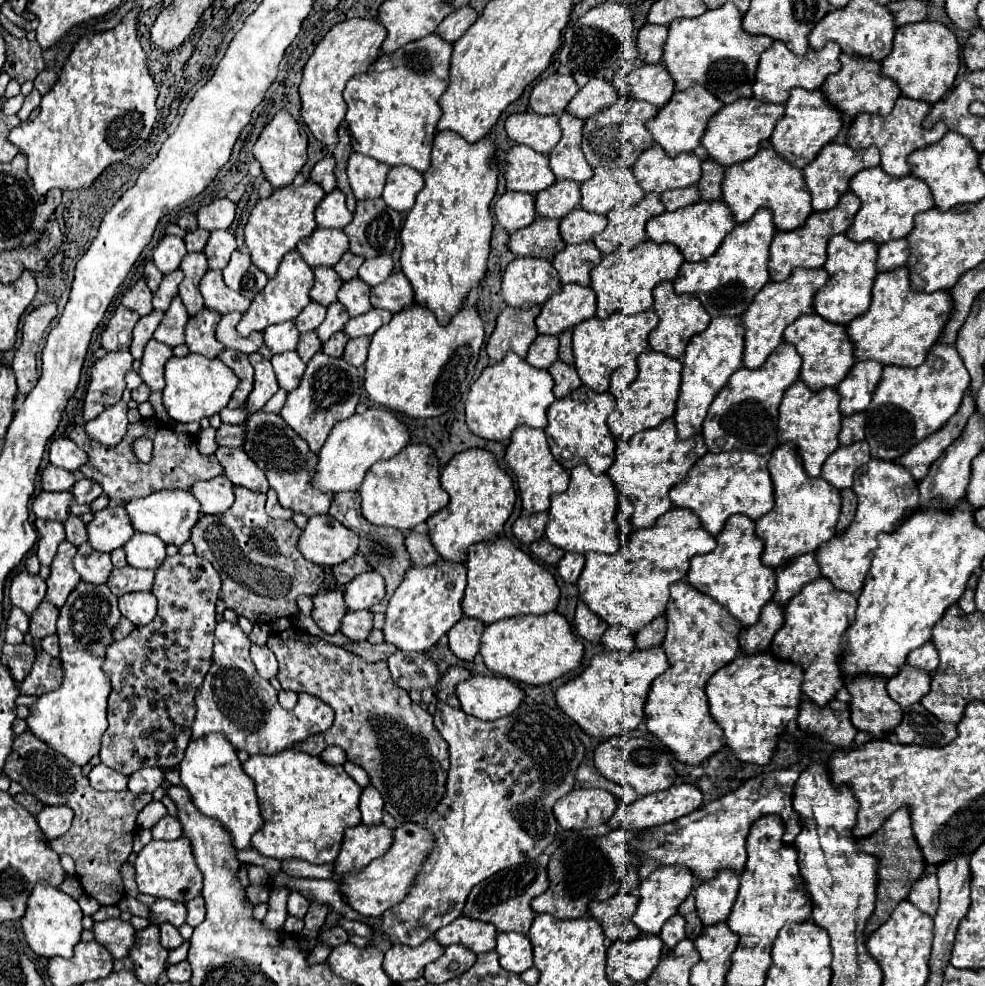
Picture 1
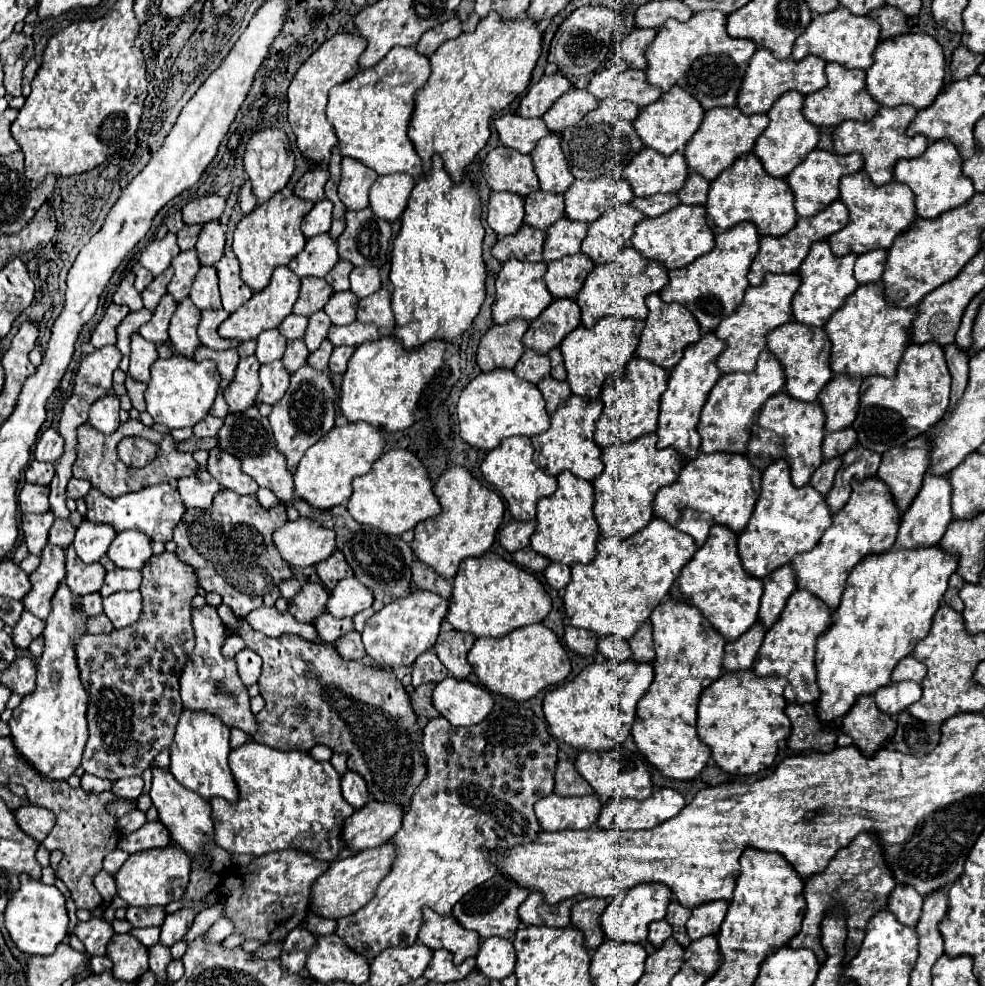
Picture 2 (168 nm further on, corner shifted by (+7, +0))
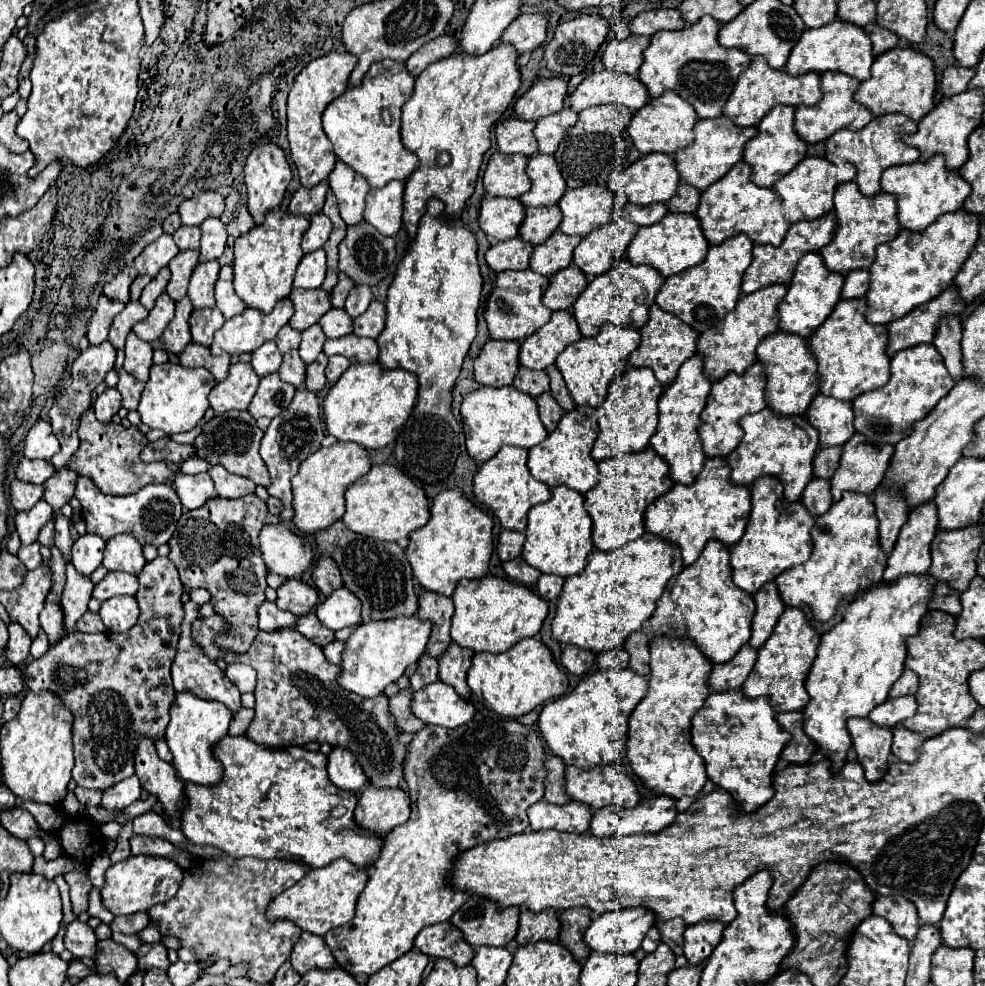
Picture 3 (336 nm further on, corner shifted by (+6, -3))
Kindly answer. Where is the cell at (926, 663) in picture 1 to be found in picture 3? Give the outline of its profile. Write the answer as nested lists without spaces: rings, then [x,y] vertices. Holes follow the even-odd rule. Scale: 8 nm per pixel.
[[[906,668],[902,672],[902,676],[894,682],[890,696],[896,698],[896,696],[904,696],[904,694],[916,694],[916,690],[918,690],[918,674]]]

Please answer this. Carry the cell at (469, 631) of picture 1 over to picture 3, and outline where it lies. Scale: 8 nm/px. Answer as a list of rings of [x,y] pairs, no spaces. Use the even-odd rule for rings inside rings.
[[[452,642],[448,646],[448,650],[438,658],[440,680],[454,686],[454,690],[466,700],[470,700],[470,688],[466,684],[466,672],[472,664],[472,656],[474,656],[474,650],[456,646],[456,642]]]

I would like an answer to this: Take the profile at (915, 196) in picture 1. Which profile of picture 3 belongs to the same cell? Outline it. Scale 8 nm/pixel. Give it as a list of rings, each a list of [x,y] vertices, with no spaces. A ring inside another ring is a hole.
[[[842,182],[834,194],[834,212],[838,216],[836,238],[820,250],[824,264],[840,274],[848,274],[852,270],[870,268],[876,258],[876,246],[882,242],[890,242],[900,232],[898,222],[898,200],[892,194],[880,192],[874,196],[866,196],[858,190],[856,182]]]

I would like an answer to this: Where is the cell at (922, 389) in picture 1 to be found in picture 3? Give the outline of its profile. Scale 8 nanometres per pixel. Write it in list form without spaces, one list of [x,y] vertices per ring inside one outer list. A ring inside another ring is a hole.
[[[918,344],[914,348],[900,350],[894,354],[890,362],[890,380],[886,386],[870,390],[854,398],[854,428],[864,434],[866,440],[874,446],[892,444],[896,446],[902,438],[906,438],[914,424],[922,420],[954,386],[940,352],[934,344]]]

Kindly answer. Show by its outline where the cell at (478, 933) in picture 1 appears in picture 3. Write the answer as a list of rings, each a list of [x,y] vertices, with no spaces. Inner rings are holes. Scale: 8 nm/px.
[[[452,922],[426,926],[418,936],[414,946],[426,956],[448,958],[456,966],[466,966],[472,962],[474,948],[464,940],[464,934],[458,932]]]

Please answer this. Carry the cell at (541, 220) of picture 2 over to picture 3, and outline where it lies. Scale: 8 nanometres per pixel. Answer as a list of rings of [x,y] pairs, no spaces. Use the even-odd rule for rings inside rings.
[[[526,206],[526,218],[520,224],[520,236],[530,244],[540,244],[562,222],[562,214],[558,206]]]

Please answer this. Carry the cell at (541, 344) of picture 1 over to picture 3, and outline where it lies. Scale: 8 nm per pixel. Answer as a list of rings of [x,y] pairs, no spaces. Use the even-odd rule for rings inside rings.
[[[520,366],[514,378],[514,386],[536,398],[542,392],[548,392],[548,374],[544,370],[530,370]]]

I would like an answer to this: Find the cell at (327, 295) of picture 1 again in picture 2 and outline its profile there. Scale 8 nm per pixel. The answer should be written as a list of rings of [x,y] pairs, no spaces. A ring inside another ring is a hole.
[[[305,277],[305,279],[301,279],[301,291],[299,291],[299,299],[293,307],[293,313],[311,317],[313,313],[323,309],[323,305],[329,301],[331,295],[333,295],[333,289],[327,285],[325,279]]]

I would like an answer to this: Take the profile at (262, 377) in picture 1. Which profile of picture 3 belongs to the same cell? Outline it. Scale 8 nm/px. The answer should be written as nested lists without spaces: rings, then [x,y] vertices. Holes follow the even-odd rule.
[[[234,362],[226,380],[218,382],[210,392],[210,406],[216,414],[228,410],[246,410],[258,388],[258,374],[246,362]]]

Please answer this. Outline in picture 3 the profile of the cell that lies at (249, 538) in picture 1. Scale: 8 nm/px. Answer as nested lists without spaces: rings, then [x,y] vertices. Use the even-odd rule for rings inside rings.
[[[256,494],[246,498],[210,498],[202,508],[186,512],[178,530],[172,534],[170,560],[180,572],[180,580],[188,590],[206,588],[212,594],[212,604],[220,616],[228,620],[232,630],[218,636],[218,646],[234,652],[246,652],[258,634],[258,606],[266,602],[268,568],[258,548],[260,530],[268,524],[280,524],[280,516],[268,512],[264,500]]]

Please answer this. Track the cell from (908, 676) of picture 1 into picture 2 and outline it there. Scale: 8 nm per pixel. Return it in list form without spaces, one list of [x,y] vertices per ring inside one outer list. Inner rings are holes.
[[[915,681],[891,683],[887,687],[881,687],[873,697],[875,697],[877,709],[881,709],[883,713],[887,713],[891,717],[897,717],[913,701],[921,699],[921,685]]]

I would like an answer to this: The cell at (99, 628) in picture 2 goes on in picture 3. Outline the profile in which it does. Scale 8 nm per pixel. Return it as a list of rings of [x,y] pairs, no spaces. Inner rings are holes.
[[[86,612],[86,614],[76,622],[76,628],[78,628],[80,632],[106,632],[106,626],[102,624],[100,614],[94,614],[94,612]]]

